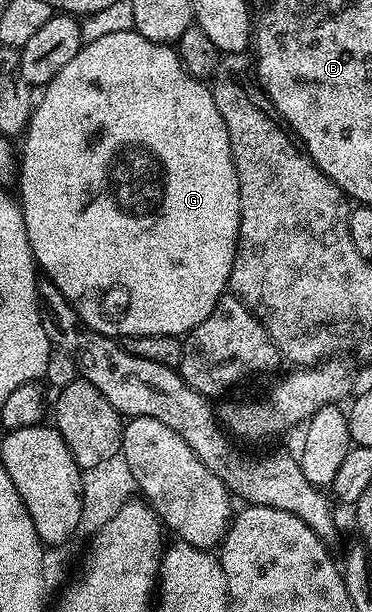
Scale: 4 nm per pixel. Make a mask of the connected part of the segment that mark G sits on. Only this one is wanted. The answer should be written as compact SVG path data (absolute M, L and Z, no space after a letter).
M130 29L111 32L82 45L76 56L72 56L72 60L56 72L54 79L46 83L41 94L42 99L39 102L37 99L24 131L26 143L22 150L20 146L20 173L16 178L17 185L22 185L22 219L37 269L63 293L82 321L102 335L115 333L113 324L106 319L106 310L113 306L118 309L116 334L119 339L153 334L189 334L200 320L204 320L204 316L208 316L208 312L212 312L212 308L216 308L216 300L227 293L234 253L238 247L238 225L242 219L240 184L228 140L228 128L224 124L224 116L220 116L220 108L216 108L209 85L194 78L182 67L177 49L160 48L159 43Z

